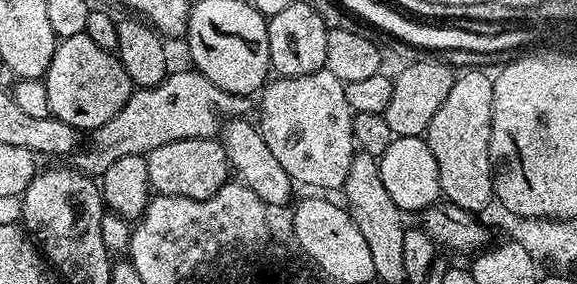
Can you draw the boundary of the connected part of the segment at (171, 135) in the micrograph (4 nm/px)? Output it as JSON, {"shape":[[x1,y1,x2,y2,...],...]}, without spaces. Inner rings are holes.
{"shape":[[175,70,160,85,131,90,126,104,89,136,90,148,77,156,76,166,91,177,100,177,120,157,145,157,152,149,181,139,215,138,221,132,224,117,245,116,250,102,245,95,229,95,212,85,199,71]]}

